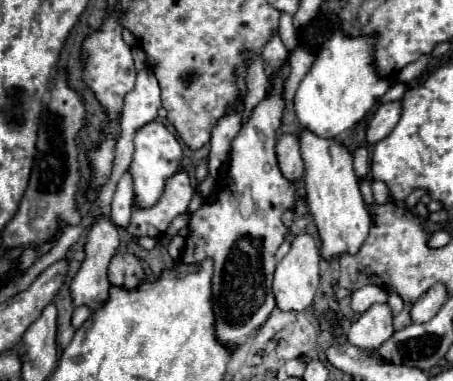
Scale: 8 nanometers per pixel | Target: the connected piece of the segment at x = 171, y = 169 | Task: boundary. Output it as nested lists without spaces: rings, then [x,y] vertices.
[[[152,121],[144,125],[140,131],[136,131],[134,137],[134,157],[128,167],[128,171],[134,177],[134,201],[140,207],[150,207],[156,203],[156,199],[164,191],[164,183],[170,175],[174,175],[180,169],[182,163],[182,147],[178,139],[158,121]]]

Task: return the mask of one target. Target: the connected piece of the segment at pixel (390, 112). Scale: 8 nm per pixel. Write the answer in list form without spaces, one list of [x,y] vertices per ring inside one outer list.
[[[400,101],[382,103],[378,107],[378,111],[376,111],[376,117],[372,117],[372,121],[368,123],[368,129],[366,129],[366,141],[368,141],[368,145],[376,145],[388,133],[392,133],[392,129],[400,121],[400,115],[402,115],[402,103]]]

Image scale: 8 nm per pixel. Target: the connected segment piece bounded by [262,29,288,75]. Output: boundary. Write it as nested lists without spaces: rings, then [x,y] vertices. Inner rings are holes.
[[[276,29],[274,35],[270,37],[270,41],[266,43],[264,51],[262,51],[264,65],[266,65],[266,73],[272,75],[274,69],[286,59],[286,55],[288,55],[288,49],[284,47],[284,43],[282,43],[282,39],[280,39],[280,35],[278,35],[278,29]]]

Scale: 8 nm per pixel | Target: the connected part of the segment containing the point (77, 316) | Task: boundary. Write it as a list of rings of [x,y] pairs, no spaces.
[[[86,305],[76,307],[76,309],[74,309],[74,315],[72,315],[72,327],[78,329],[90,315],[92,315],[92,309],[90,309],[90,307],[86,307]]]

